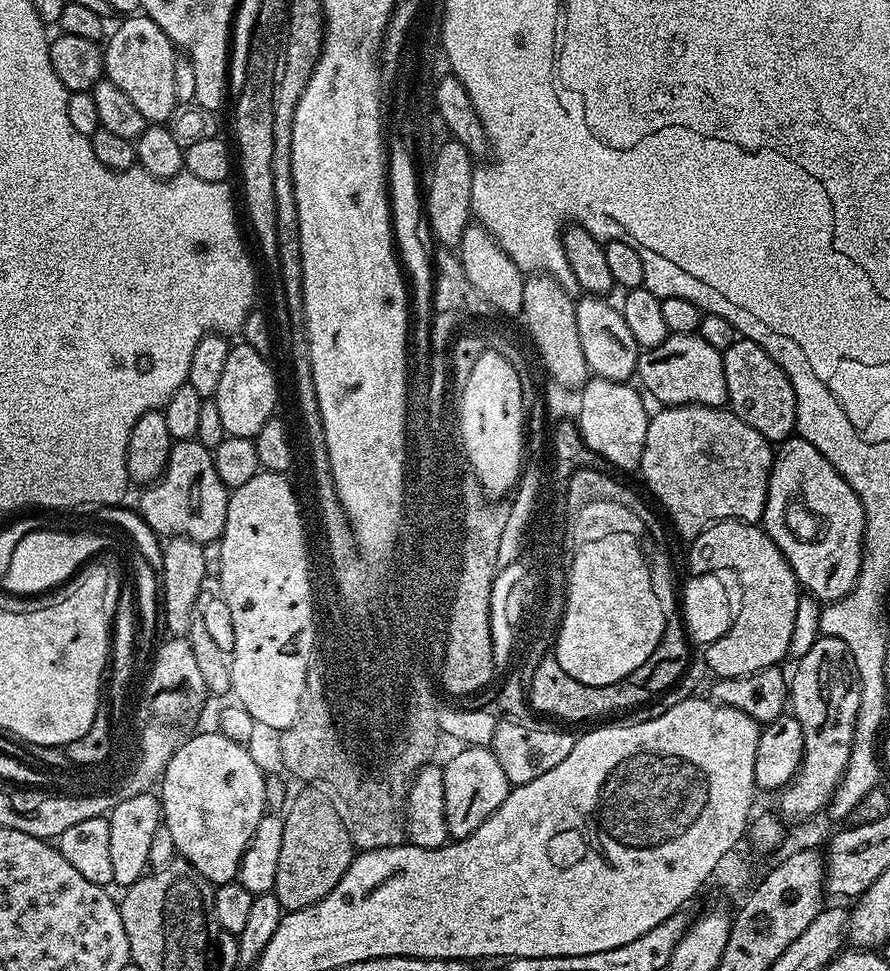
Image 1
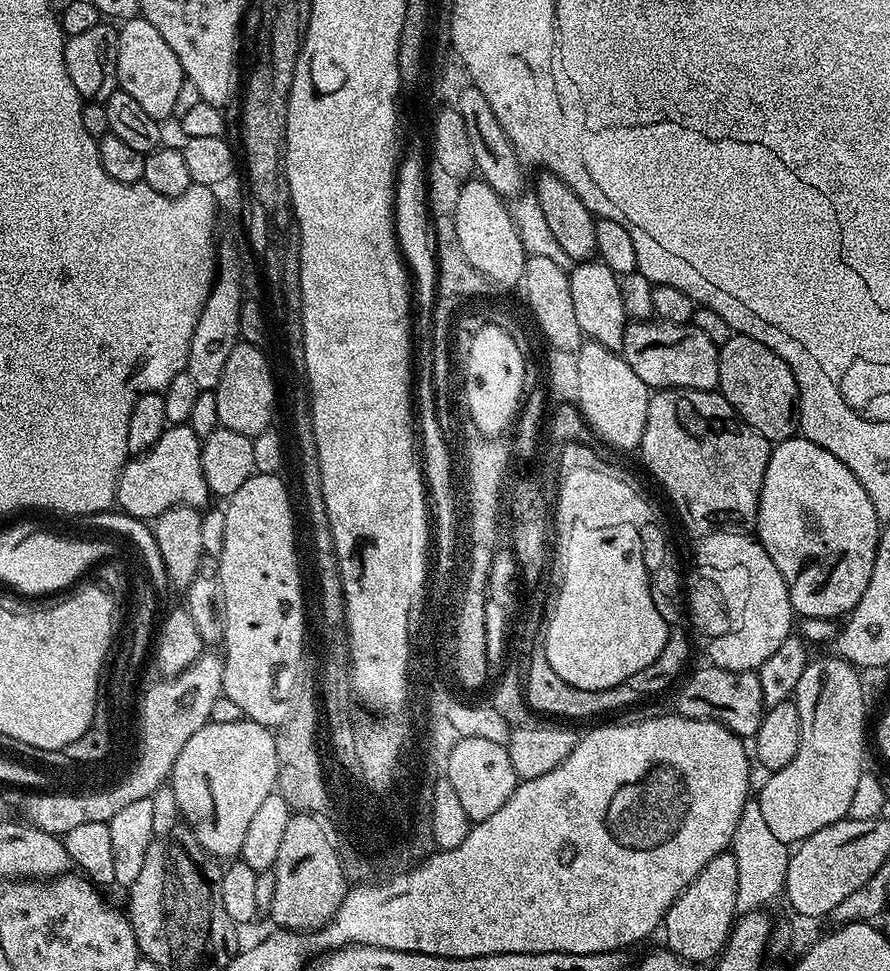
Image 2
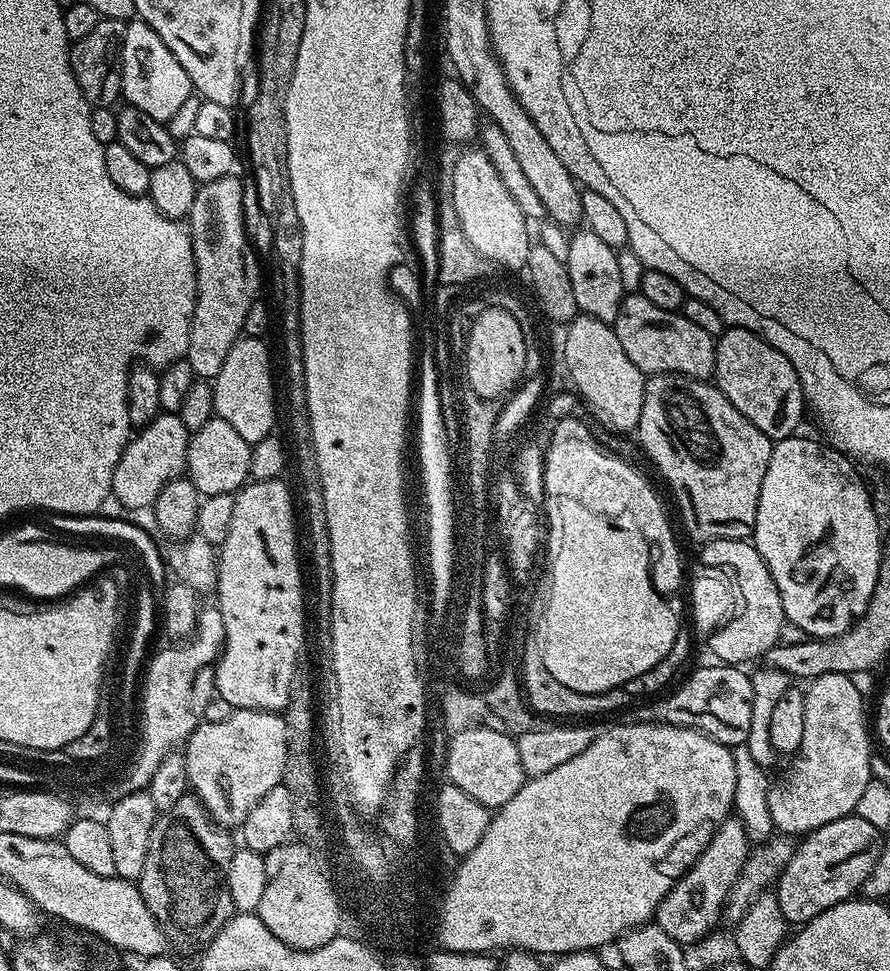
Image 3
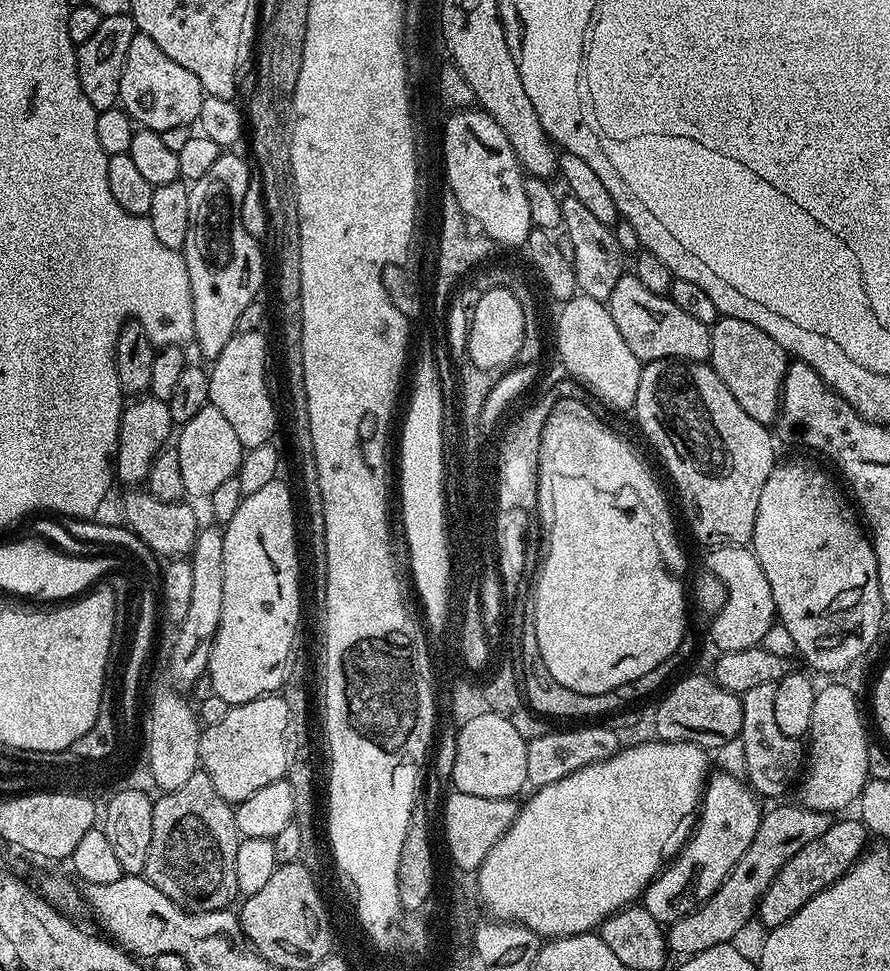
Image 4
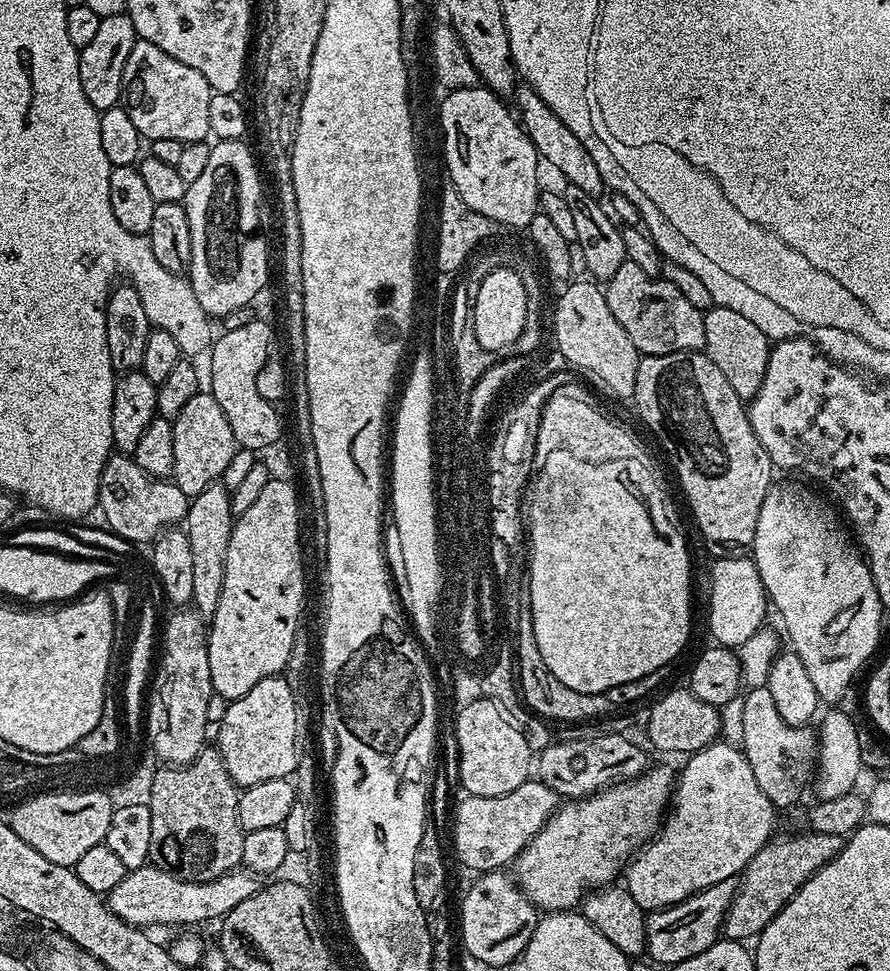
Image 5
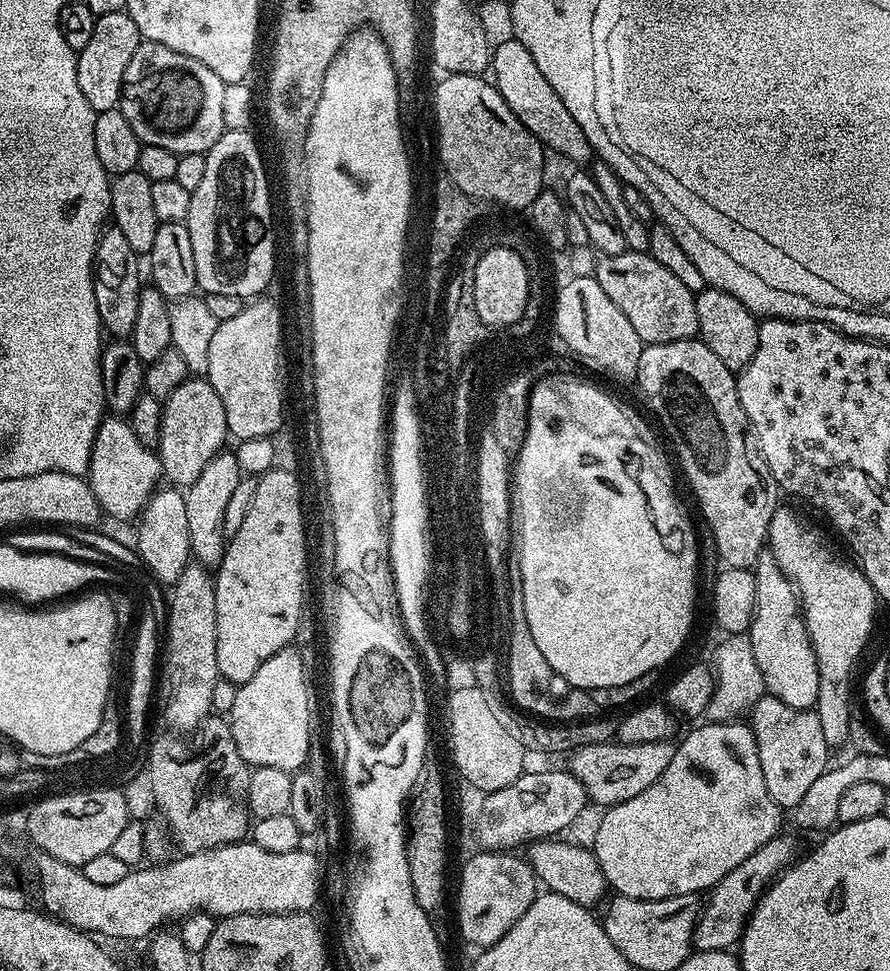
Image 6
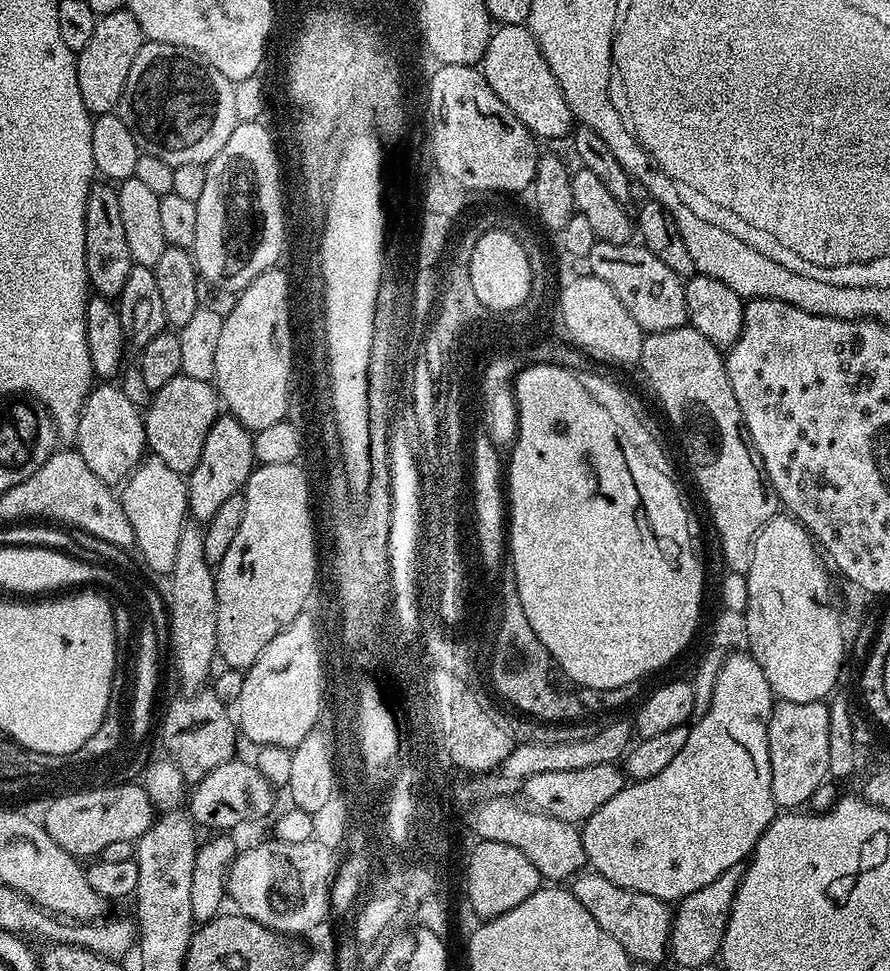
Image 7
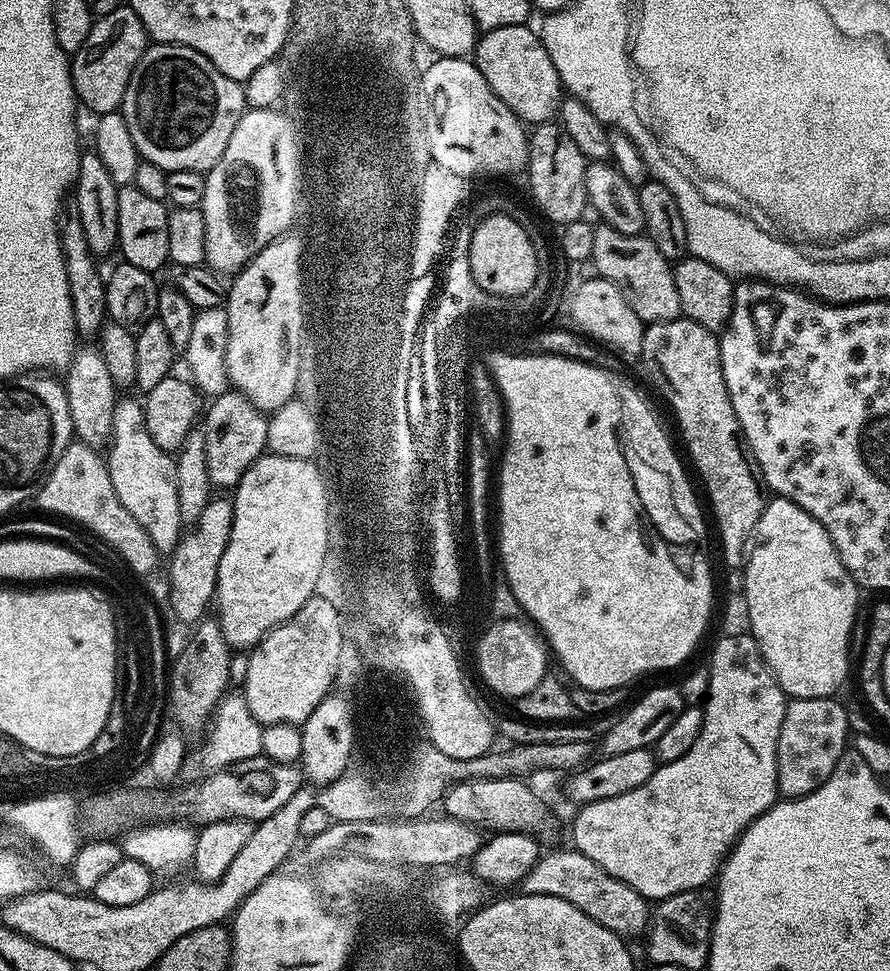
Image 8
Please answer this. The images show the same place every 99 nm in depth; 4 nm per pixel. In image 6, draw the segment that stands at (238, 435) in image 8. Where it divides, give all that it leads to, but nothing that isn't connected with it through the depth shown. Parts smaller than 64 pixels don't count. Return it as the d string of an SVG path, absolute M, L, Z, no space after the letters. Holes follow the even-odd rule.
M225 450L219 452L214 458L210 458L210 462L206 465L206 470L202 470L198 482L191 484L184 492L192 560L203 564L209 570L215 569L224 556L226 505L230 503L230 497L234 495L240 479L242 479L242 473L236 461L235 451Z

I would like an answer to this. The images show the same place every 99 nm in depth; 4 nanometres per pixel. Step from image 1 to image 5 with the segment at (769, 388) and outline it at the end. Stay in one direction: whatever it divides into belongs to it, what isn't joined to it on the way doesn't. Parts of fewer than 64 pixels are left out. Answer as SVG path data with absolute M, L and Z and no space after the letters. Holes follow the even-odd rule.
M713 306L704 312L706 342L702 349L705 356L722 370L726 382L734 389L734 394L745 402L750 402L758 394L762 380L766 378L766 368L770 362L772 344L770 336L763 332L761 325L744 317L739 308Z

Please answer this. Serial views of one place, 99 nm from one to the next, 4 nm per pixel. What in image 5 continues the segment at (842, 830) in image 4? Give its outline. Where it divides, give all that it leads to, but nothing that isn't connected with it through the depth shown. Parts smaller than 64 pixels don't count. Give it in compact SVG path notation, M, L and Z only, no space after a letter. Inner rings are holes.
M811 830L803 831L797 836L788 836L785 840L769 840L744 867L736 897L724 919L723 939L748 942L748 939L751 941L759 937L760 931L775 918L782 906L786 906L786 902L790 902L790 898L794 898L794 894L798 894L800 887L844 849L845 837Z

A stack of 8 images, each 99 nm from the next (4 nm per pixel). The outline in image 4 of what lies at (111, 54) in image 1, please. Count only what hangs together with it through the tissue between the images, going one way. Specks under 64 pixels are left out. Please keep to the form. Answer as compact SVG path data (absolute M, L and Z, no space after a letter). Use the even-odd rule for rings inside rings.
M137 34L130 42L120 79L119 103L139 127L161 133L173 126L191 125L200 119L205 95L198 78L186 66L178 66L174 58L162 54L149 36Z

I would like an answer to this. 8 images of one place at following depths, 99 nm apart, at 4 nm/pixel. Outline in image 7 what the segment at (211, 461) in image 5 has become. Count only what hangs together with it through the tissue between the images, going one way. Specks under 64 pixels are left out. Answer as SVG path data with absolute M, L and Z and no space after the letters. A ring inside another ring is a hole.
M183 374L170 378L166 386L152 393L152 401L143 413L148 452L155 459L166 462L170 470L181 474L192 472L202 458L202 446L206 446L206 436L210 434L210 428L214 426L221 412L220 393L209 381Z

